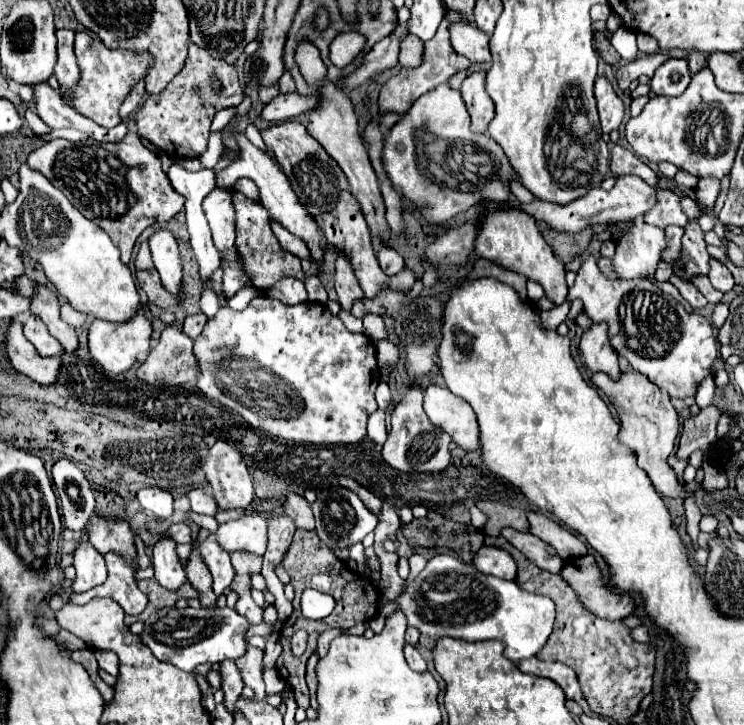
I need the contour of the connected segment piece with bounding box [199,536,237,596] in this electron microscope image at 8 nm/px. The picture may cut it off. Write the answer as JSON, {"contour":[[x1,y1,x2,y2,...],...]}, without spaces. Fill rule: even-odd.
{"contour":[[209,536,205,542,201,542,199,550,201,550,201,556,207,560,207,566,213,574,213,590,217,596,221,596,237,574,229,560,229,554,227,554,227,550,223,550,219,546,215,536]]}

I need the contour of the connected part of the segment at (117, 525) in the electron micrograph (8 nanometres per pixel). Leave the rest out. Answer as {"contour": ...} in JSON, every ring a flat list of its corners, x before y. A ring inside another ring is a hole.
{"contour":[[91,516,89,524,91,532,91,544,97,552,101,554,119,554,133,566,137,566,137,546,135,546,135,536,125,520,111,520,109,516]]}

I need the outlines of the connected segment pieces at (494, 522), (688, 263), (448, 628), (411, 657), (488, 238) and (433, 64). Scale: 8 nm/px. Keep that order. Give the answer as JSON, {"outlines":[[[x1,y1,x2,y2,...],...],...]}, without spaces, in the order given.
{"outlines":[[[489,500,477,502,477,506,483,512,487,512,487,516,489,516,489,522,483,528,485,534,499,536,505,526,511,526,511,528,515,528,519,532,529,532,529,520,527,520,527,512,525,510,513,508,513,506,505,506,501,502,489,502]],[[691,220,685,226,683,234,683,248,681,256,675,262,675,274,681,278,691,278,695,274,707,274,709,272,709,252,707,244,703,240,703,230,697,224,697,220]],[[437,554,435,558,431,558,425,570,419,574,419,578,407,586,407,590,397,598,397,602,385,604,387,610,381,608,381,614,389,616,397,604,401,604,401,610,407,614,409,626,415,626,421,634,427,634,435,640,443,636,463,638,469,642,501,640,505,644,505,656,511,662,533,658,545,646,555,622,555,604,547,596,537,596,537,594,521,590,515,582,487,576,479,572,477,568,473,568,473,564,465,564,461,558,449,556,449,554]],[[405,646,405,660,407,660,407,664,415,670,415,672,427,672,427,664,425,664,425,660,421,658,421,654,413,648,413,646]],[[485,202,485,218,483,228,479,232,479,240,475,246,475,254,485,260,493,260,497,266,523,274,529,280,543,286,545,296,553,304,567,302,569,286,565,282,565,264,553,254,551,246,543,240,537,222,527,216,525,212,519,212,517,208,499,208,493,202]],[[447,12,447,16,443,18,439,30,437,30,437,34,435,34,435,38,431,38,429,42,425,42,425,58,423,58,423,64,421,64,419,68,401,68,401,72,399,72,397,76,389,78,389,80,383,84,381,96,379,96,379,106,381,106,381,110,393,110,393,112,405,114,405,112,413,106,413,102,415,102,419,96,423,96,423,94,429,92,429,90,435,90,437,86,445,84,453,74,461,72,463,68,467,70,467,68,471,66,471,62,469,62,465,56,457,54,457,52,453,50,453,46,451,46,451,40,449,40,449,24,455,22,455,20,467,22,465,16,457,16,455,12]]]}

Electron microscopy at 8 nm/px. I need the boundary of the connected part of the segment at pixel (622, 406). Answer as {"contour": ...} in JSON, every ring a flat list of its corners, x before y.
{"contour":[[639,372,621,374,619,382,613,382,607,374,593,374,593,384,603,390,617,411,619,424,619,442,631,448,637,456,637,464,647,472,655,490,665,498,687,498,685,486,677,482,673,468,667,464,669,454,675,448,675,438,679,434,680,421,677,412,665,392,661,392,655,384,651,384]]}

